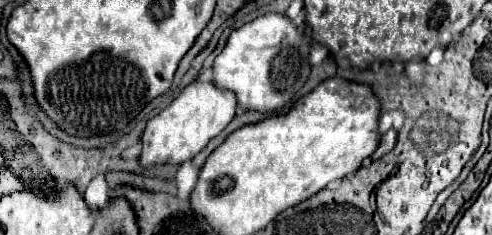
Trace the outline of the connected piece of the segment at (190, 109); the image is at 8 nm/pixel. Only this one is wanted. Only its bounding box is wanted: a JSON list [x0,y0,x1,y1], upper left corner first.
[140,80,236,166]

